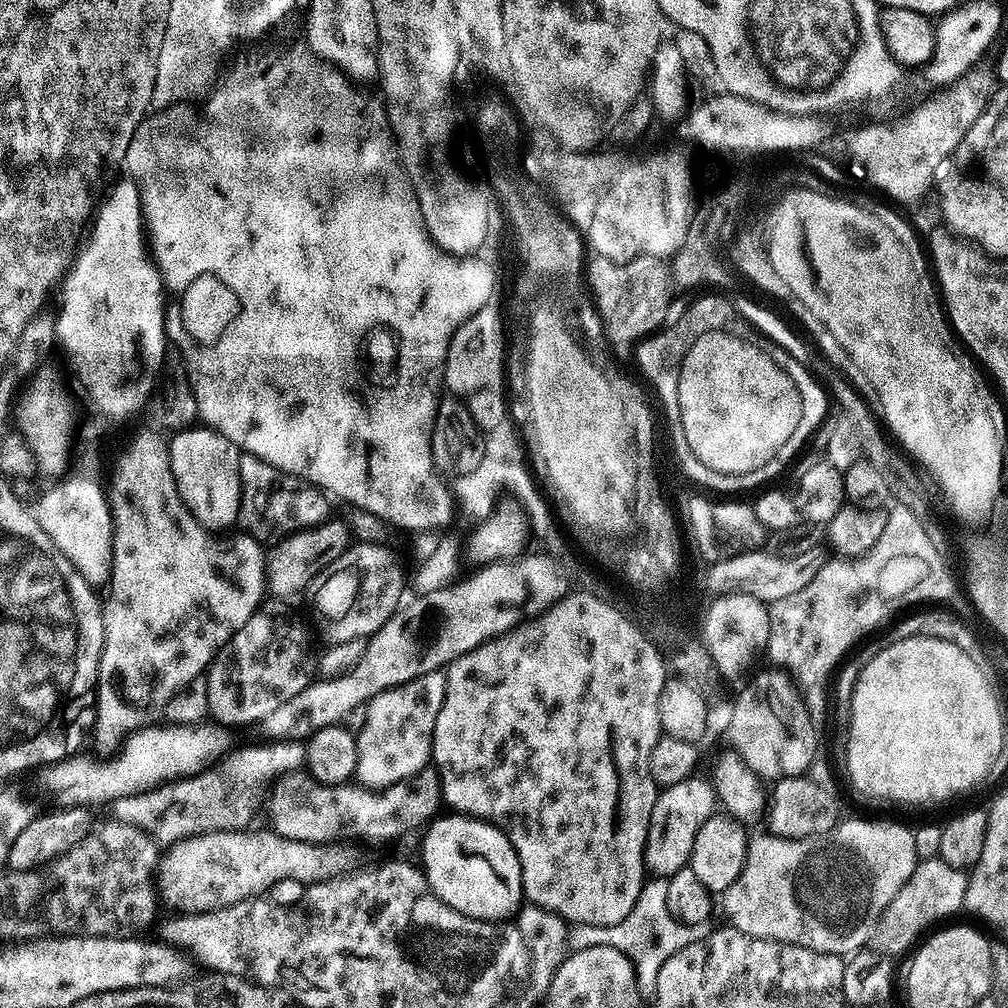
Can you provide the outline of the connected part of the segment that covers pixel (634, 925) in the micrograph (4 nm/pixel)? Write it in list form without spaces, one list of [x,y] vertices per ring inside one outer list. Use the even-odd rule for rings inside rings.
[[[652,878],[644,885],[644,889],[638,894],[638,902],[634,902],[634,910],[622,918],[614,926],[590,926],[578,924],[569,927],[568,947],[589,948],[590,946],[610,946],[626,956],[636,971],[636,982],[641,986],[655,985],[658,978],[658,970],[678,950],[690,946],[698,939],[698,928],[695,924],[680,924],[666,910],[666,886],[667,879]]]

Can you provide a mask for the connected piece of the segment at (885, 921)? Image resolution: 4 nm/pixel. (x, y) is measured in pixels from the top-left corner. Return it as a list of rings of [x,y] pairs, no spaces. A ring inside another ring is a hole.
[[[939,858],[920,860],[906,884],[898,890],[898,894],[894,894],[894,898],[880,916],[880,921],[876,923],[875,951],[887,952],[893,958],[899,957],[899,952],[907,953],[929,929],[944,922],[939,920],[944,920],[964,908],[967,885],[968,872],[965,869],[950,866]]]

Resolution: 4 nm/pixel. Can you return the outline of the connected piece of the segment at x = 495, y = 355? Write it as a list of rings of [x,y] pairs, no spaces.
[[[486,306],[452,333],[452,345],[444,363],[443,387],[453,392],[453,397],[467,398],[480,390],[497,387],[504,376],[504,320]]]

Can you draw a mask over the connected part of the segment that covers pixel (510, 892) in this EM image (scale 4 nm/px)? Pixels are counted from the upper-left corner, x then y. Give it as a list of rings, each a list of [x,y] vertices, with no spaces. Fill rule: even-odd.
[[[440,814],[423,829],[422,871],[439,900],[475,920],[504,922],[522,906],[524,887],[514,846],[492,824],[463,814]]]

